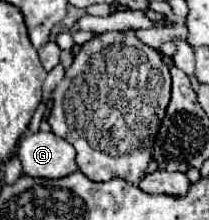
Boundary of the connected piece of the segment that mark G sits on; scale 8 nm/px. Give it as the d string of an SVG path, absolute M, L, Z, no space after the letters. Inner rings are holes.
M28 133L16 151L24 175L58 179L78 171L74 147L54 133Z

